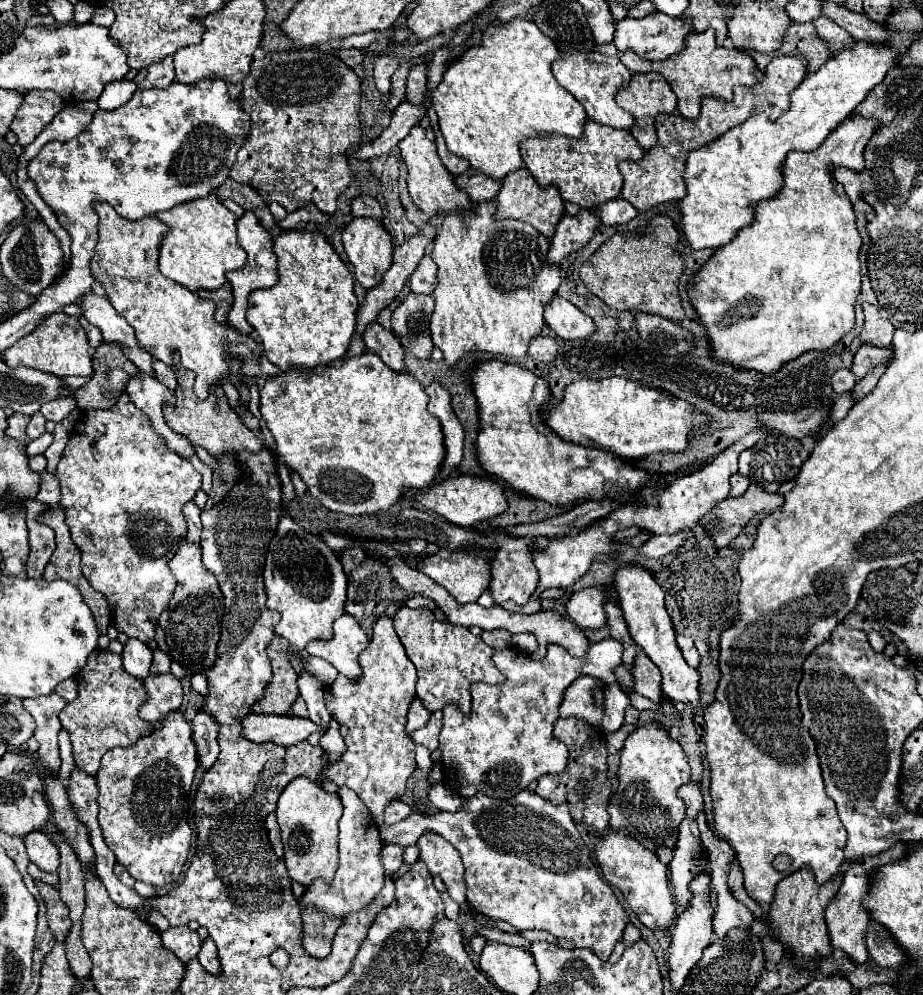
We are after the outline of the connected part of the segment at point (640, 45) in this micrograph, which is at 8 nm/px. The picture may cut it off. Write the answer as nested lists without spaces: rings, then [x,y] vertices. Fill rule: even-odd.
[[[652,12],[650,16],[644,18],[624,18],[616,24],[616,34],[614,34],[614,46],[624,52],[624,50],[634,50],[638,56],[648,58],[648,60],[664,60],[674,54],[678,54],[684,48],[684,38],[692,32],[690,22],[684,18],[672,18],[662,12]]]

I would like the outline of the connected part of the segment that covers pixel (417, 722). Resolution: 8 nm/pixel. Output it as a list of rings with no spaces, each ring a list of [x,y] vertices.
[[[415,697],[408,711],[406,734],[410,736],[417,729],[424,727],[430,716],[431,713],[424,708],[422,701]]]

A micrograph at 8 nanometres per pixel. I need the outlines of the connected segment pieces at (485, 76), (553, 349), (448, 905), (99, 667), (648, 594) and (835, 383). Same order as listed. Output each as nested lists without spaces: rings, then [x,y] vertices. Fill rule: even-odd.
[[[514,18],[514,20],[506,22],[506,24],[490,24],[490,26],[484,30],[484,34],[482,34],[482,42],[480,42],[478,46],[468,48],[468,50],[446,70],[444,80],[440,82],[440,86],[438,86],[438,88],[434,90],[434,94],[432,94],[432,106],[434,106],[434,110],[436,110],[438,118],[440,118],[440,130],[442,130],[442,136],[444,136],[444,140],[446,140],[448,150],[450,150],[452,154],[460,156],[460,158],[466,158],[466,160],[472,164],[472,168],[482,170],[484,174],[490,174],[494,180],[502,180],[508,172],[514,172],[514,170],[522,168],[522,158],[520,158],[520,150],[518,150],[520,140],[524,140],[524,138],[528,138],[528,136],[546,136],[546,134],[564,134],[564,136],[570,136],[570,138],[580,138],[580,136],[582,136],[582,130],[584,130],[584,124],[586,124],[586,110],[582,108],[582,104],[578,104],[578,100],[576,100],[568,90],[564,90],[564,88],[556,82],[550,64],[552,64],[552,60],[556,60],[558,56],[560,56],[560,52],[558,52],[556,44],[554,44],[548,36],[544,36],[532,20]]]
[[[536,336],[536,340],[530,340],[528,356],[540,362],[552,362],[558,354],[558,342],[550,336]]]
[[[442,892],[442,902],[444,902],[444,914],[446,914],[446,918],[452,918],[452,920],[460,922],[460,908],[458,908],[456,902],[452,902],[452,898],[446,892]]]
[[[94,650],[88,658],[88,664],[86,668],[76,676],[76,684],[78,684],[78,698],[70,704],[66,704],[66,708],[60,712],[60,722],[62,726],[68,730],[70,734],[70,742],[74,746],[74,758],[76,758],[76,764],[88,772],[90,776],[94,776],[100,768],[100,760],[102,756],[116,748],[116,746],[134,746],[142,736],[150,734],[152,732],[152,726],[146,724],[140,716],[138,716],[138,710],[140,706],[146,702],[146,690],[144,690],[144,684],[140,680],[136,680],[134,676],[126,674],[126,670],[122,668],[122,656],[120,654],[114,654],[110,650]]]
[[[626,564],[614,574],[614,590],[618,594],[618,604],[624,612],[632,640],[662,672],[662,692],[674,702],[698,702],[698,670],[686,664],[680,648],[676,646],[674,626],[664,606],[664,590],[658,586],[656,578],[642,566]]]
[[[838,370],[832,374],[832,388],[836,394],[842,394],[846,390],[852,390],[856,384],[856,378],[850,370]]]

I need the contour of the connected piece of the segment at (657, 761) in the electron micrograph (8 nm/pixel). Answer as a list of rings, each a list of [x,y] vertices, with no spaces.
[[[656,722],[636,726],[624,742],[618,780],[620,786],[608,804],[610,826],[614,830],[626,830],[646,848],[672,850],[678,838],[678,826],[686,812],[686,806],[676,794],[682,784],[690,782],[690,766],[680,742],[672,740],[670,734]]]

